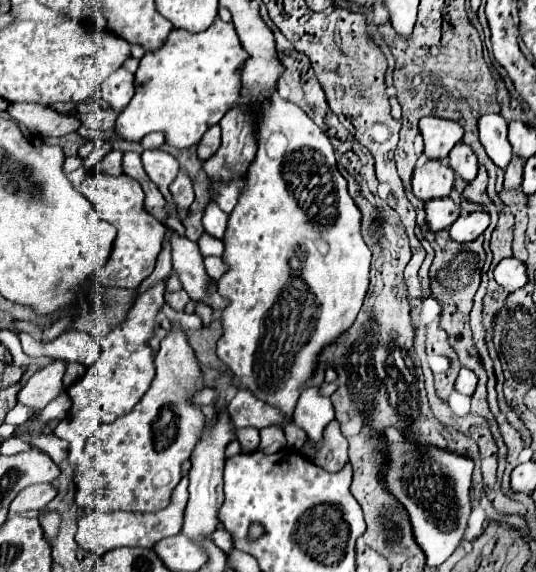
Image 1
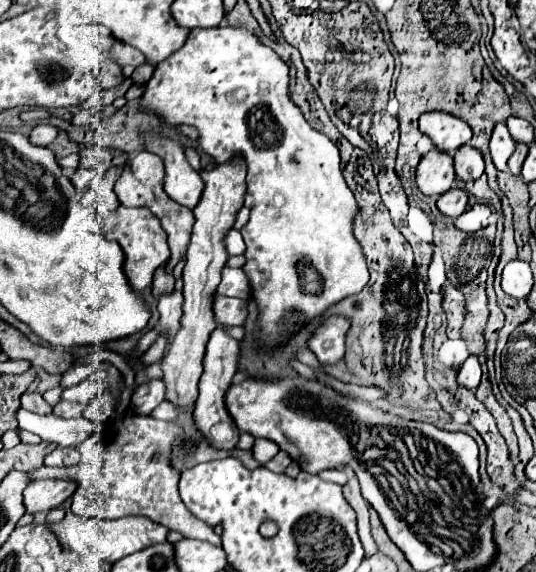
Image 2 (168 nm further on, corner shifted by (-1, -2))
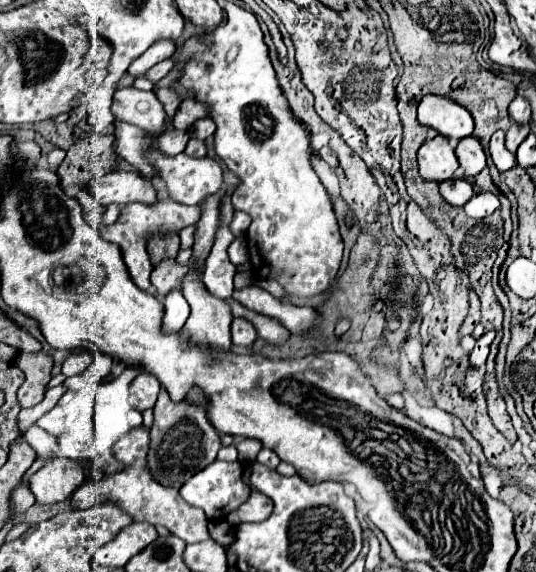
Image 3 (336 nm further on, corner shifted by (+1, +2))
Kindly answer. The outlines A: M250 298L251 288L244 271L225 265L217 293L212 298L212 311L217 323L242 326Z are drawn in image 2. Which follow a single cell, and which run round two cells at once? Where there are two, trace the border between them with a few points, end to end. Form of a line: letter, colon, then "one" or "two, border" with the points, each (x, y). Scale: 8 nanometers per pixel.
A: two, border (217, 292), (233, 296), (248, 300)

